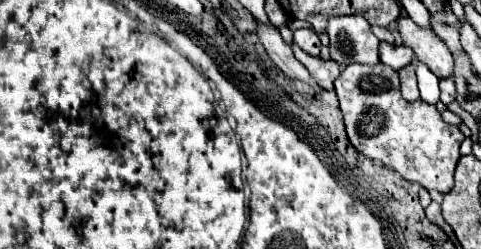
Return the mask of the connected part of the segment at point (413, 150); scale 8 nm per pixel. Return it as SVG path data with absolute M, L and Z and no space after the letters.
M349 64L335 82L347 138L357 152L379 160L399 172L405 180L417 182L441 194L453 188L453 172L461 158L459 146L465 140L457 126L443 122L441 112L427 102L407 102L399 90L399 72L385 64Z

